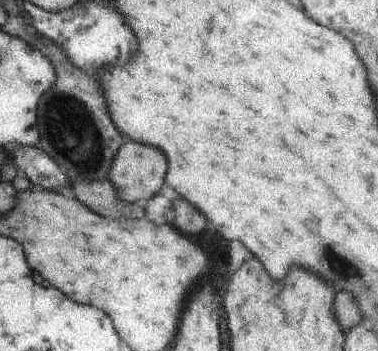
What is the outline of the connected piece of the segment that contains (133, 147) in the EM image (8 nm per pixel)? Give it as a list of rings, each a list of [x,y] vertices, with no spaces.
[[[125,139],[121,148],[117,151],[113,168],[109,172],[108,181],[110,181],[117,190],[117,196],[121,200],[129,203],[144,203],[149,201],[153,196],[158,195],[163,184],[169,164],[165,152],[157,150],[153,146],[138,144],[137,142]]]

